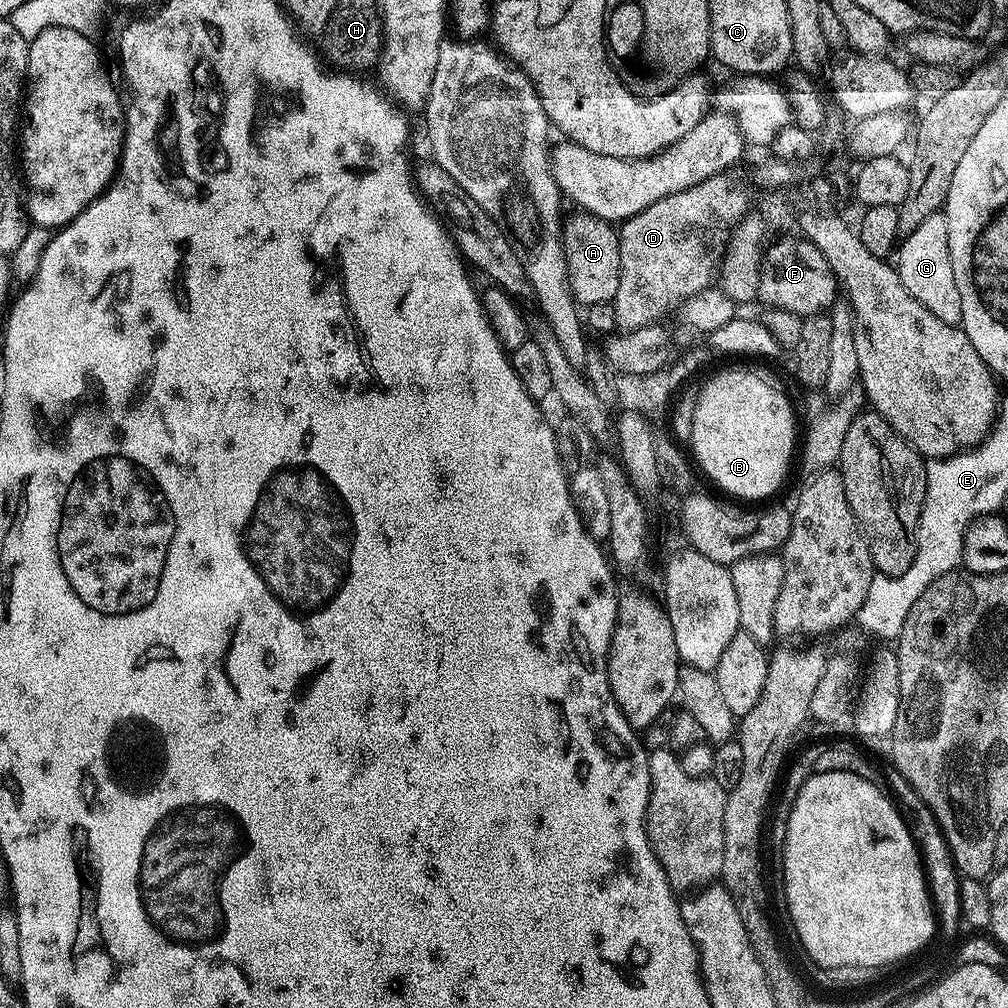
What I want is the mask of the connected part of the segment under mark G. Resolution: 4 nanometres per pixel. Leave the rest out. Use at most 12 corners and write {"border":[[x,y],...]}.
{"border":[[930,214],[899,241],[902,286],[930,314],[960,324],[948,220]]}

